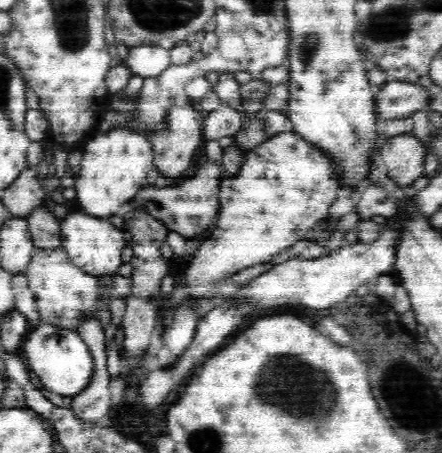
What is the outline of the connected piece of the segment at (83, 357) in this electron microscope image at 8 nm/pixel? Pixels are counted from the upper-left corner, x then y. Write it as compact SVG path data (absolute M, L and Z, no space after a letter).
M39 324L22 343L19 354L27 366L31 366L43 388L63 396L81 393L95 371L92 353L75 329Z

